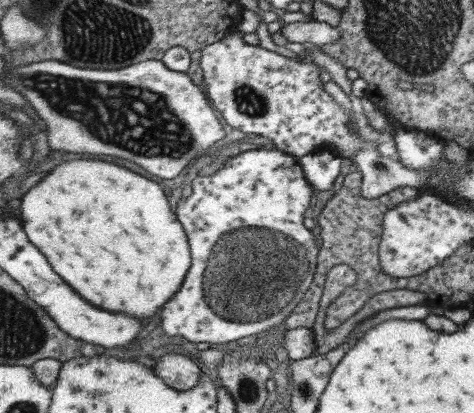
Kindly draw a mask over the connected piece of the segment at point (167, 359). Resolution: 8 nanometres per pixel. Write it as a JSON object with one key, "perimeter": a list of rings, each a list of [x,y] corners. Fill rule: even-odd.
{"perimeter":[[[171,352],[156,361],[153,370],[159,374],[169,386],[177,390],[189,390],[200,385],[205,376],[199,368],[199,362],[183,352]]]}

